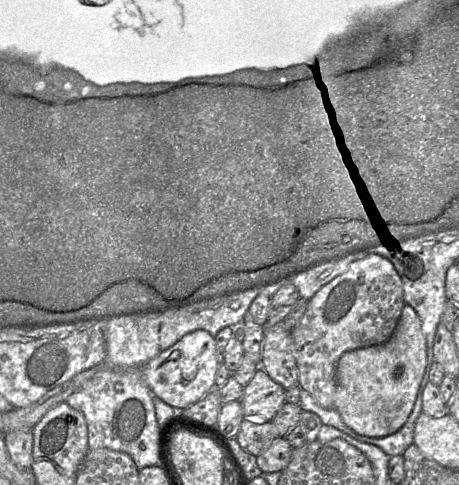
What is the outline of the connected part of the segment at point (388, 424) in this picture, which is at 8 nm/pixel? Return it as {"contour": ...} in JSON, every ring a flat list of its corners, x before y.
{"contour":[[404,304,396,329,390,339,382,344,344,352,336,366,336,391,334,409,344,423,356,433,382,438,395,433,407,421,415,403,419,386,427,366,427,344,421,320,409,304]]}

